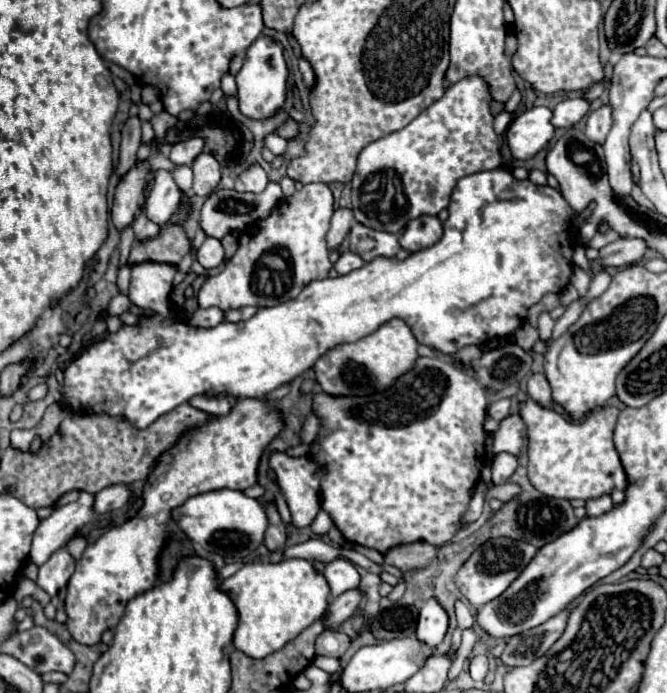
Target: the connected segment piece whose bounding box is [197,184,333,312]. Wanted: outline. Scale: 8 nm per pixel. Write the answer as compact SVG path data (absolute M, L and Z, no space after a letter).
M305 184L299 192L285 198L265 220L253 222L239 234L239 248L235 256L225 264L223 272L205 280L205 284L197 292L199 308L245 308L245 306L277 306L287 300L293 300L311 280L327 278L333 268L327 250L327 230L333 216L333 194L325 184Z

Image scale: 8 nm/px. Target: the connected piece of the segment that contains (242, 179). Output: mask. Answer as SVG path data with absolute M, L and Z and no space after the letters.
M253 166L249 170L245 170L237 180L235 180L235 190L237 192L253 192L253 194L261 194L267 186L269 178L263 172L261 166Z

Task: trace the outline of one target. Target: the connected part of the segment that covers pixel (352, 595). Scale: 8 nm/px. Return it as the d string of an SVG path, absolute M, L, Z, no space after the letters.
M355 588L355 590L347 590L343 592L341 596L337 596L331 604L329 604L329 618L327 618L327 628L337 628L341 622L345 622L347 618L351 618L359 604L361 604L361 598L365 596L365 592L361 588Z

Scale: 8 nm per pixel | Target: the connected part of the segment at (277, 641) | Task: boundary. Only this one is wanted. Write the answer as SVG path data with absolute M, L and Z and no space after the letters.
M289 558L279 564L245 564L231 578L223 580L219 590L223 590L235 602L239 614L233 646L257 660L295 640L307 626L321 618L329 604L329 586L325 578L313 570L309 560L301 558Z

